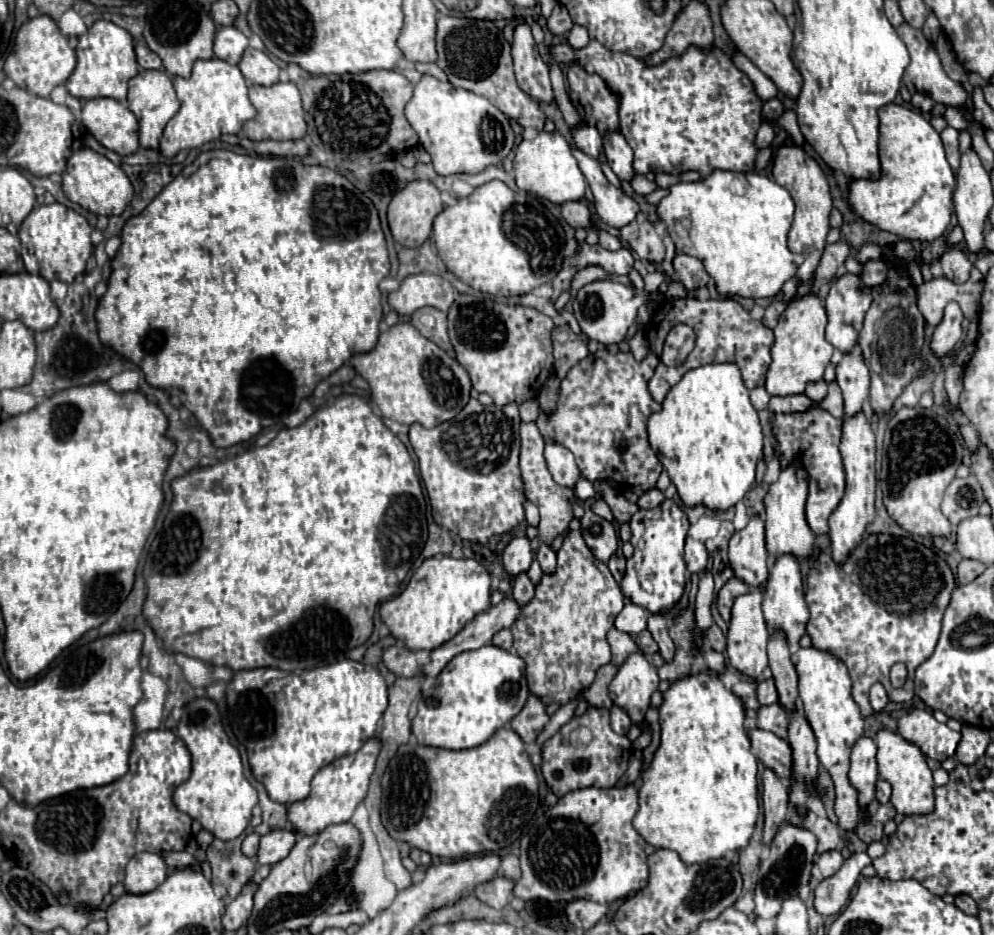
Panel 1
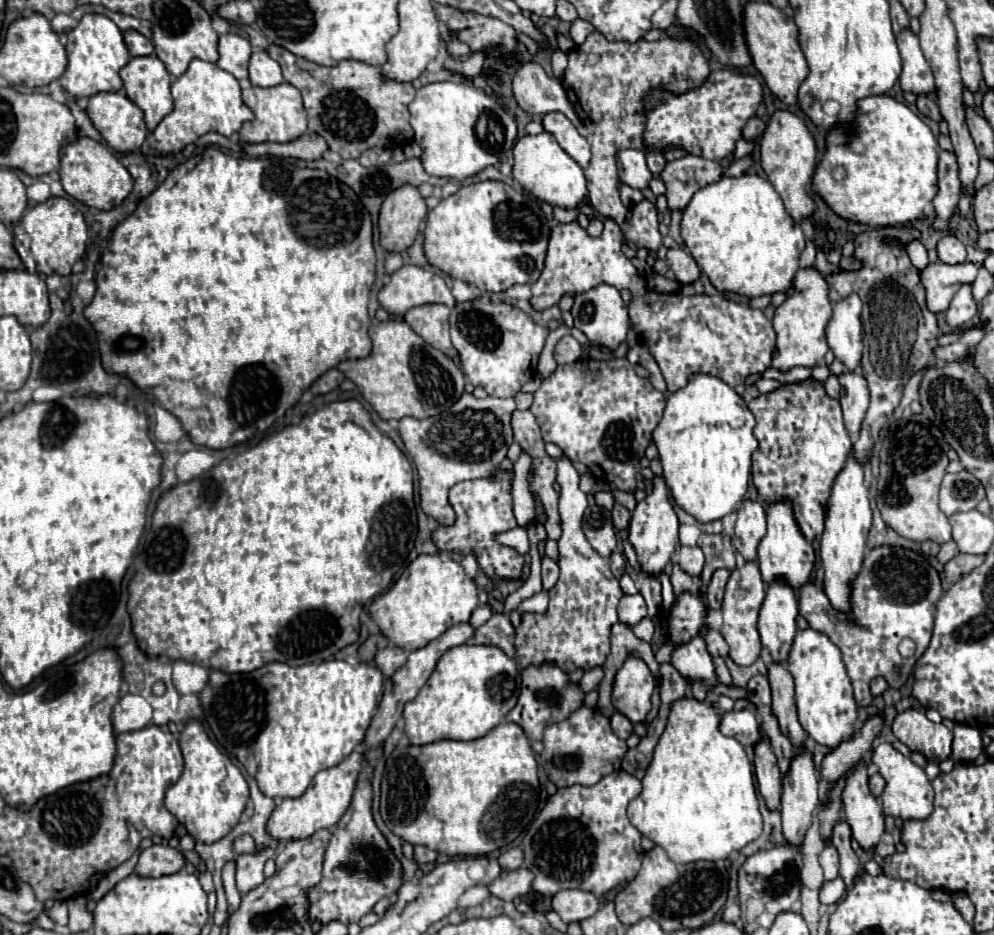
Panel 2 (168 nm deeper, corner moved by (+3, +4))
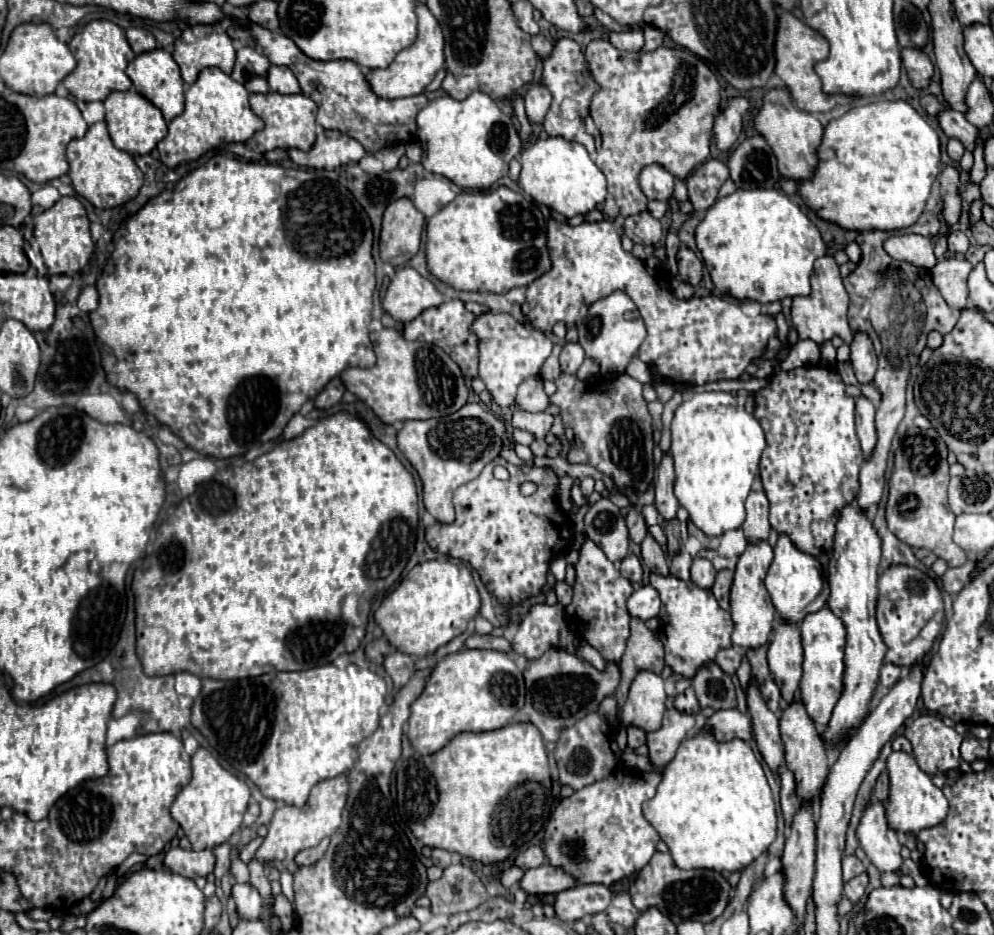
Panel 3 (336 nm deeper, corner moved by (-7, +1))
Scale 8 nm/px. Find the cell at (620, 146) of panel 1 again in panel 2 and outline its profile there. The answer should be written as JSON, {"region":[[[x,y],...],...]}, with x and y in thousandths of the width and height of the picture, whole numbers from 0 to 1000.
{"region":[[[629,159],[621,166],[621,179],[625,196],[637,200],[637,202],[649,202],[653,200],[653,194],[657,191],[657,185],[653,183],[649,174],[649,164],[641,159]]]}

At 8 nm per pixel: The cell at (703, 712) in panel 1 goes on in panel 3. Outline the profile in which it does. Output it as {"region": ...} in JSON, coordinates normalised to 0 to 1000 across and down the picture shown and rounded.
{"region":[[[705,781],[683,796],[679,811],[667,821],[667,832],[657,856],[647,860],[647,873],[671,903],[683,928],[713,928],[713,930],[747,930],[766,916],[782,894],[782,873],[776,853],[776,843],[768,819],[760,811],[756,798],[743,789],[721,794],[717,781]]]}

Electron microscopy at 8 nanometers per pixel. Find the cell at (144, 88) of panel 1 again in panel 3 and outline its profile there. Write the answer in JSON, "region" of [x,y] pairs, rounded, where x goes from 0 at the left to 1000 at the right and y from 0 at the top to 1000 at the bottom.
{"region":[[[156,51],[152,56],[144,56],[140,60],[136,60],[134,66],[130,66],[128,71],[128,81],[132,83],[136,96],[146,103],[152,111],[156,111],[164,126],[170,130],[174,128],[176,124],[180,124],[184,120],[184,86],[182,86],[182,79],[180,79],[180,73],[174,64],[174,60],[162,51]]]}

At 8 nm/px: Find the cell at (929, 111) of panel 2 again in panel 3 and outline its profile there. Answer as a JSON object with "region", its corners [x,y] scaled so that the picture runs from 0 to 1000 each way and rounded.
{"region":[[[949,116],[945,120],[945,135],[949,137],[949,141],[955,145],[955,148],[965,148],[973,160],[979,160],[981,158],[981,143],[983,143],[983,137],[979,133],[973,130],[973,126],[967,122],[967,120],[959,120],[957,116]]]}

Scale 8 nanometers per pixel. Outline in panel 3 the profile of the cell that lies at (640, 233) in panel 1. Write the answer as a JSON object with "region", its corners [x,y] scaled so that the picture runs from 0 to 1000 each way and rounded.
{"region":[[[651,225],[643,227],[641,231],[633,231],[629,235],[629,250],[639,259],[647,263],[657,263],[667,252],[667,242],[661,233],[657,233]]]}

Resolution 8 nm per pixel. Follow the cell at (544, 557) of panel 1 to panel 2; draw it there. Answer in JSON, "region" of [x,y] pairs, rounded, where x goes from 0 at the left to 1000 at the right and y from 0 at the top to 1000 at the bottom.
{"region":[[[546,596],[544,609],[546,609],[546,630],[552,632],[552,630],[558,628],[558,624],[560,624],[560,619],[562,619],[562,606],[560,606],[560,602],[558,602],[556,598]]]}

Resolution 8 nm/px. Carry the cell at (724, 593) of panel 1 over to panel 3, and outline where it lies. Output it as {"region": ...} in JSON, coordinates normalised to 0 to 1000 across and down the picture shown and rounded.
{"region":[[[725,610],[721,612],[721,618],[719,618],[719,625],[715,629],[715,633],[719,635],[723,648],[727,652],[733,652],[733,631],[735,631],[735,625],[737,625],[737,610]]]}

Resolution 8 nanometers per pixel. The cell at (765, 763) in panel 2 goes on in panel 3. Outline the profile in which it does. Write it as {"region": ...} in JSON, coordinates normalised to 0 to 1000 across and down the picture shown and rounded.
{"region":[[[756,732],[752,738],[752,755],[758,770],[758,787],[762,791],[762,800],[778,828],[782,828],[790,815],[790,800],[784,787],[784,770],[772,757],[760,732]]]}

